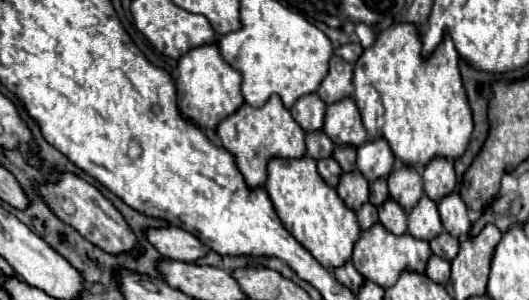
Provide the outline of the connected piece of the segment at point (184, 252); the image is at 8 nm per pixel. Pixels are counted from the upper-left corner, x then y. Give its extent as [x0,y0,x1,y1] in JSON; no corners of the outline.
[145,227,205,261]

